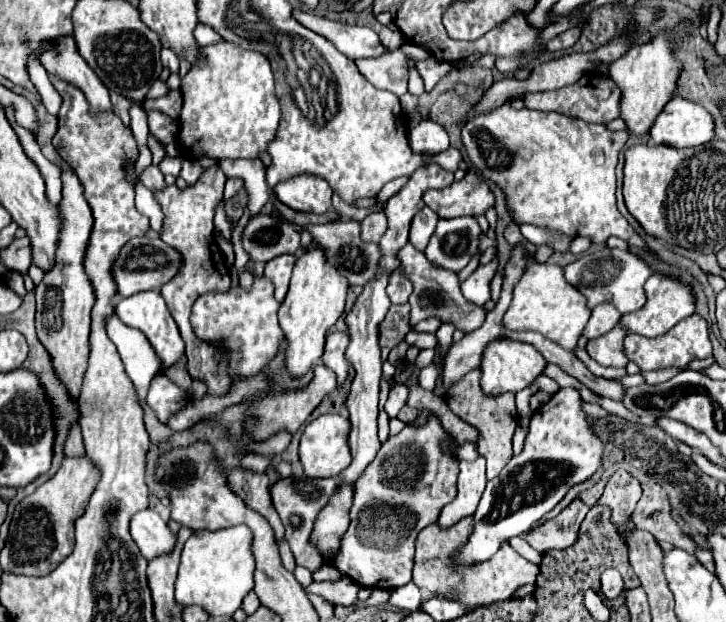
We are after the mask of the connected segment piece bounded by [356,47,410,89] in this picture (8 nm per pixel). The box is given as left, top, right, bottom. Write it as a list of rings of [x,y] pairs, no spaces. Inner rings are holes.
[[[396,49],[396,51],[388,51],[386,55],[380,55],[380,57],[374,57],[374,59],[360,59],[360,61],[356,61],[356,65],[358,65],[358,69],[362,75],[372,83],[376,88],[379,88],[376,85],[376,79],[394,79],[394,77],[402,77],[402,79],[408,79],[408,61],[410,61],[410,57],[408,57],[408,51],[406,49]]]

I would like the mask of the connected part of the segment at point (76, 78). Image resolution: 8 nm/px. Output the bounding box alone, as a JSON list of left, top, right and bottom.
[40,35,110,111]

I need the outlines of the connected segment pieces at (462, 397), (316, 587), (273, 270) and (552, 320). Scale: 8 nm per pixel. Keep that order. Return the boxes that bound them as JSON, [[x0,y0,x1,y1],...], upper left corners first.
[[444,367,518,479],[306,576,358,605],[264,255,296,303],[504,263,590,351]]

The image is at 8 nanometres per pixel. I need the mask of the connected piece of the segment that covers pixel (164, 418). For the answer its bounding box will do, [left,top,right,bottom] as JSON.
[148,373,190,425]

